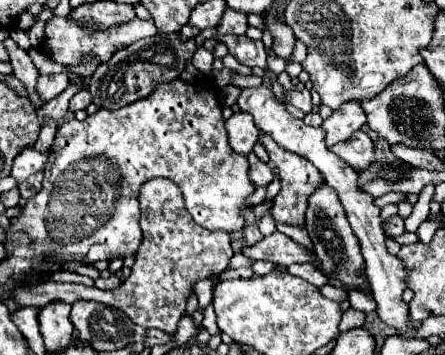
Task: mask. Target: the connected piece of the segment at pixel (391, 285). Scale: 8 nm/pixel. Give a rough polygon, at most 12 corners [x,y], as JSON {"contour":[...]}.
{"contour":[[263,85],[237,105],[333,187],[359,239],[379,319],[411,331],[405,263],[385,247],[381,207]]}

